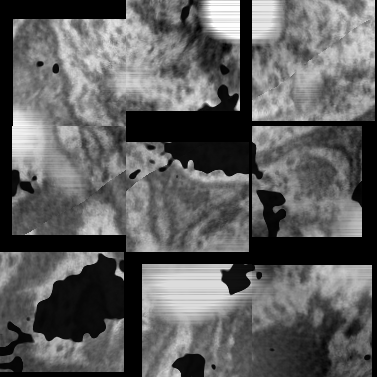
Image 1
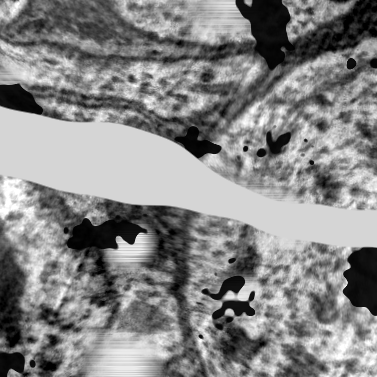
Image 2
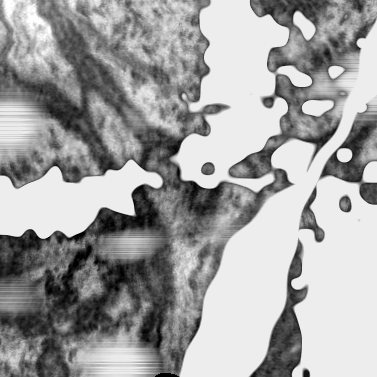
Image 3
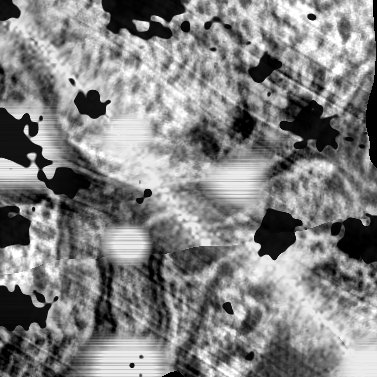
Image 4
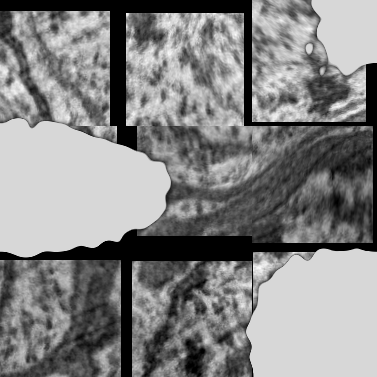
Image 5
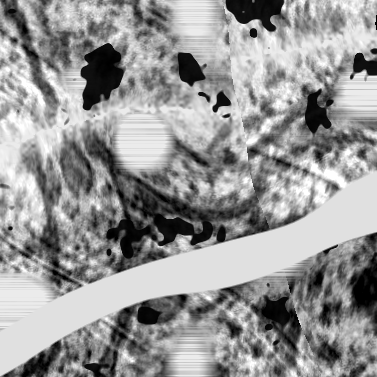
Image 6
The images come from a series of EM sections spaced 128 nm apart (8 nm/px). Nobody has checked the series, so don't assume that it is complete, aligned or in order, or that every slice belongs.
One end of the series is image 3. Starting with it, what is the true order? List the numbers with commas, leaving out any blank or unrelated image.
3, 1, 2, 4, 5, 6

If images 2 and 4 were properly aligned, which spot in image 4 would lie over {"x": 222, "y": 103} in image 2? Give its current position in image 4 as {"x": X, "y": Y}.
{"x": 95, "y": 183}

